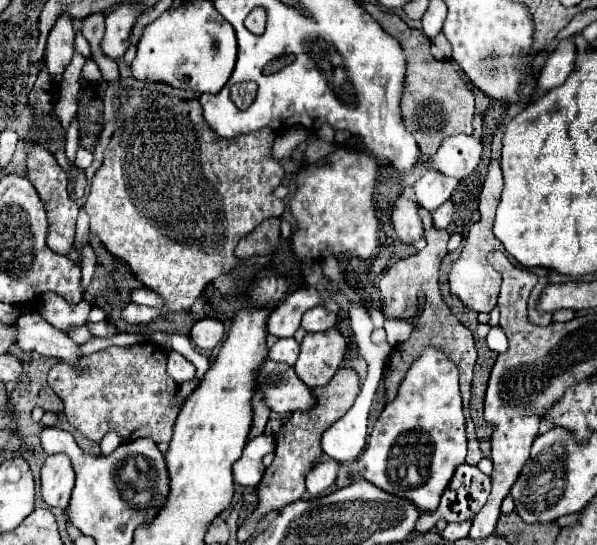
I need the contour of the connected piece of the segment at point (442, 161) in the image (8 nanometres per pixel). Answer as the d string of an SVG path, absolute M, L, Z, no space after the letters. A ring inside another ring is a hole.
M454 135L442 141L440 149L428 157L426 167L440 171L442 175L464 179L480 163L482 141L474 135Z

